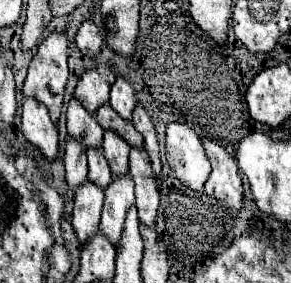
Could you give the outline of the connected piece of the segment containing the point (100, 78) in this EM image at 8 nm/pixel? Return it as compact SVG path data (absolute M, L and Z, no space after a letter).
M105 64L95 66L81 74L75 88L75 98L81 100L85 106L89 106L91 112L95 112L101 104L109 100L109 90L113 82L115 82L115 74L109 66Z

